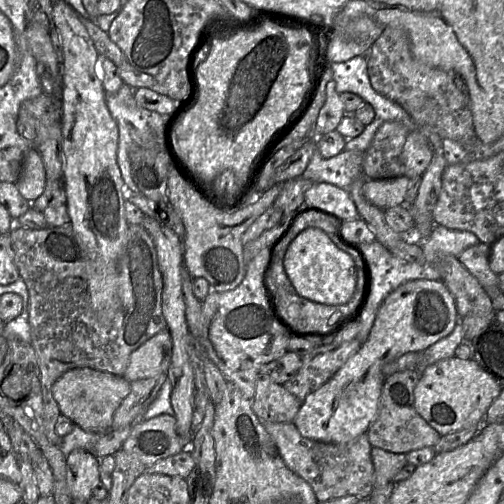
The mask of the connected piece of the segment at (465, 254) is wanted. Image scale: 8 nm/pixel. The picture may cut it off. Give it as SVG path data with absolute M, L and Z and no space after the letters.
M479 243L465 249L457 259L477 278L480 284L488 287L498 287L498 276L489 266L491 245Z

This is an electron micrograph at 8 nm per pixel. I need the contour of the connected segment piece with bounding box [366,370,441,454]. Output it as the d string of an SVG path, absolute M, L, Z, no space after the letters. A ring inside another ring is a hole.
M405 370L385 377L377 415L366 432L372 447L407 454L413 450L434 447L440 440L441 435L418 414L414 406L414 390L420 374L416 370Z

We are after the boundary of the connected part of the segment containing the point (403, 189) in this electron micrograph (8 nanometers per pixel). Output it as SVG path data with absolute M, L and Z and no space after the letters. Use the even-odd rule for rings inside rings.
M406 176L390 179L366 179L362 186L365 198L385 210L404 203L410 180Z

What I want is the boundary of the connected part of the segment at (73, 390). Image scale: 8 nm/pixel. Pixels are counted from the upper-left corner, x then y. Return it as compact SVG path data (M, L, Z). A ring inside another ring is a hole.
M91 368L68 370L52 386L52 394L61 415L91 433L106 432L111 427L115 411L130 391L131 382L124 376Z

